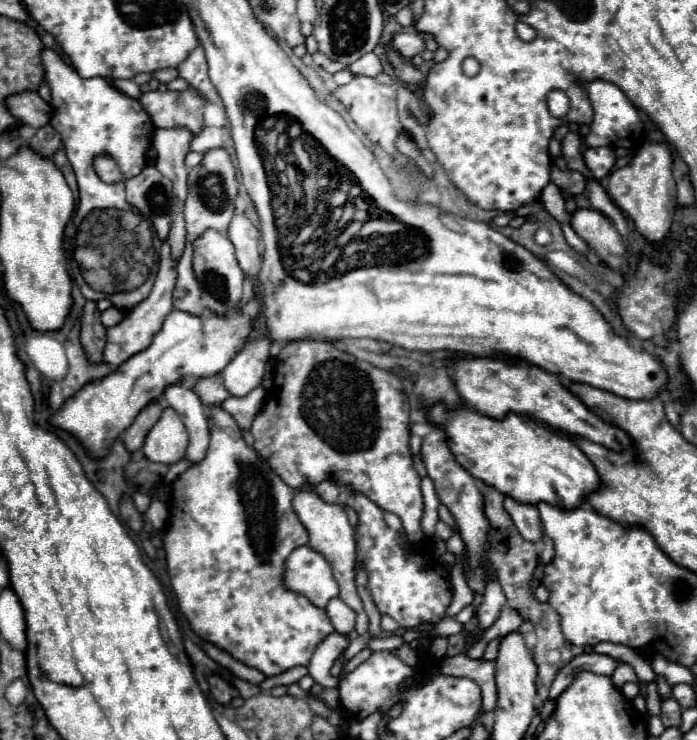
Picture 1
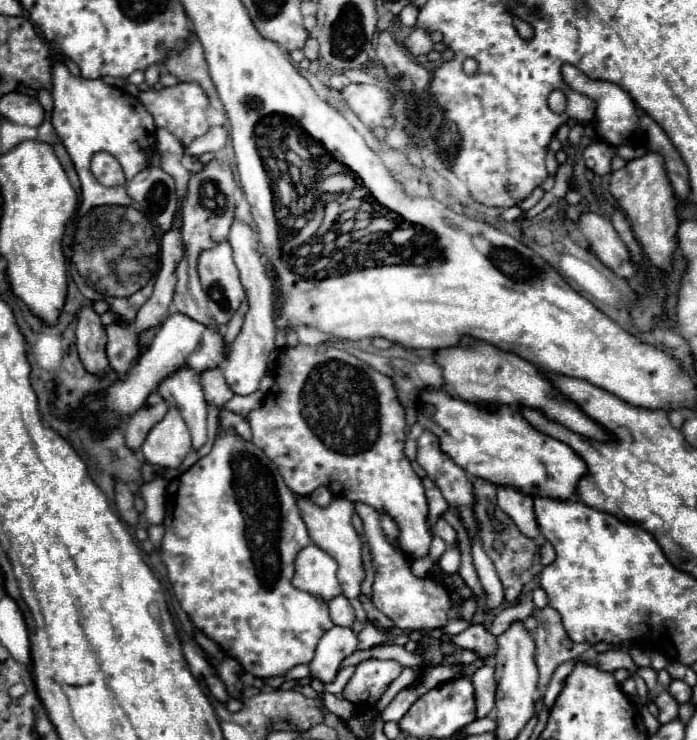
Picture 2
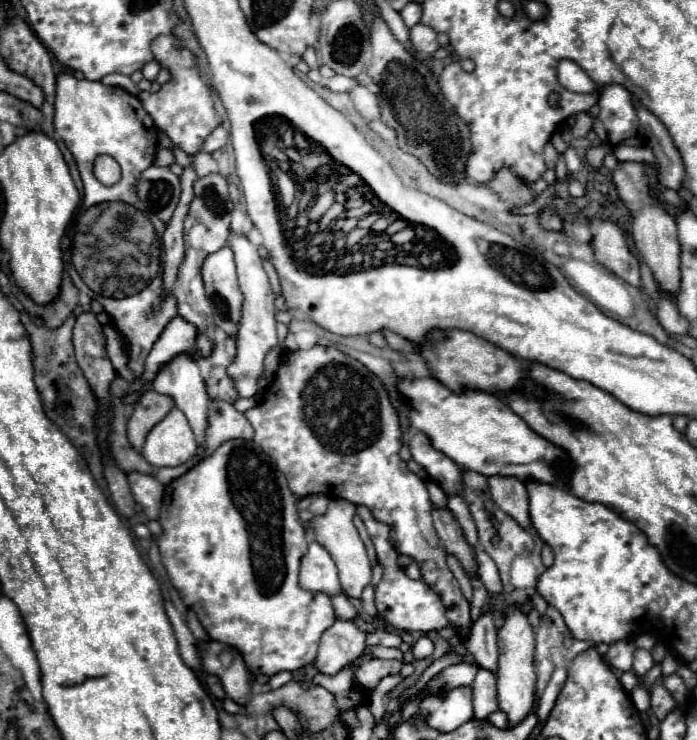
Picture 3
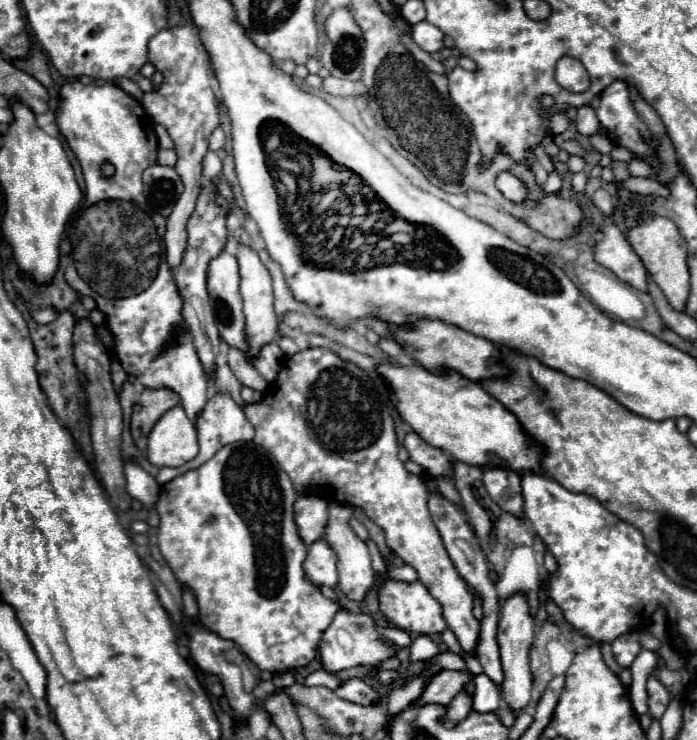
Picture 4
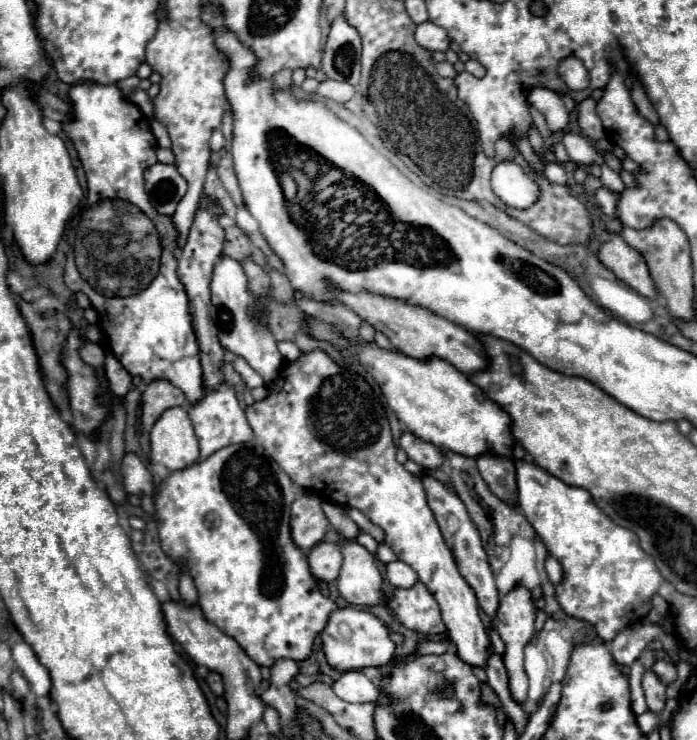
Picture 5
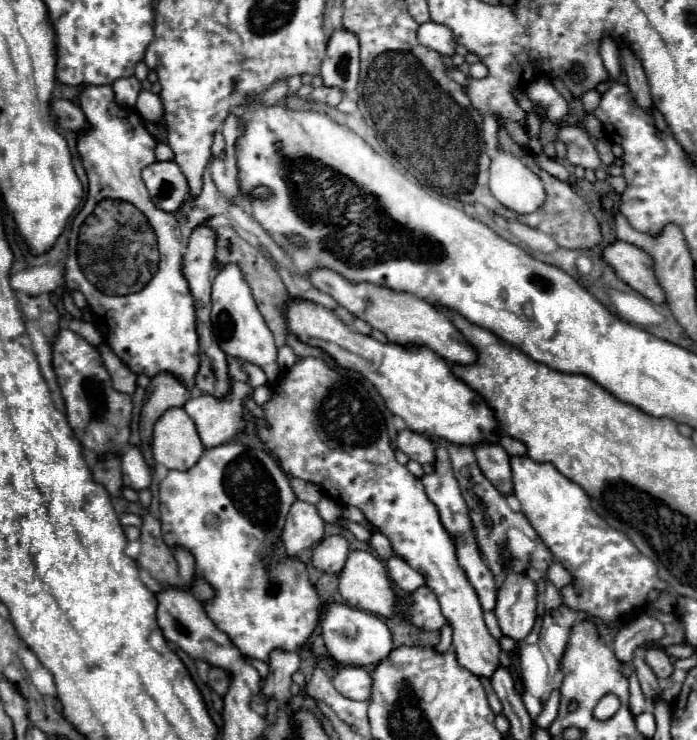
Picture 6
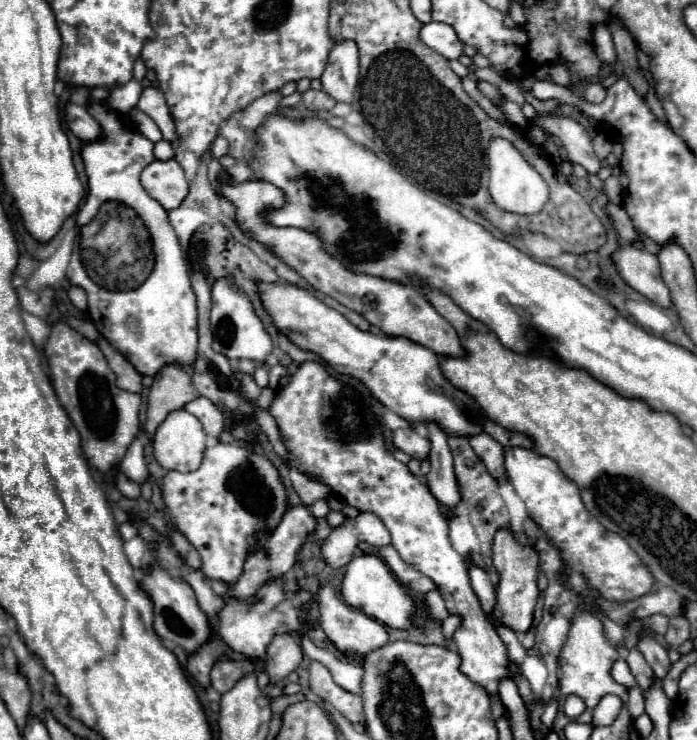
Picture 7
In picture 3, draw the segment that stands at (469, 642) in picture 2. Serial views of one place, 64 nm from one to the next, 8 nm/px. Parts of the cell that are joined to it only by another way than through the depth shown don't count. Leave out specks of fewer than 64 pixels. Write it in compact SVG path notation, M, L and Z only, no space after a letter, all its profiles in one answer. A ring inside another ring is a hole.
M490 608L484 612L470 630L468 638L462 638L462 644L472 652L476 662L490 670L492 674L498 672L498 644L496 644L496 622L494 622L494 610Z

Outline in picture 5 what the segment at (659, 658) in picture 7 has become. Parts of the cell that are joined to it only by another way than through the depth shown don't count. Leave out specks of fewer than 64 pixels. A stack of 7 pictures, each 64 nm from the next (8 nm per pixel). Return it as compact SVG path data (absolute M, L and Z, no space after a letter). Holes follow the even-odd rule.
M656 660L652 670L656 672L656 676L664 682L664 684L670 684L676 680L676 666L672 662L666 662L666 660Z

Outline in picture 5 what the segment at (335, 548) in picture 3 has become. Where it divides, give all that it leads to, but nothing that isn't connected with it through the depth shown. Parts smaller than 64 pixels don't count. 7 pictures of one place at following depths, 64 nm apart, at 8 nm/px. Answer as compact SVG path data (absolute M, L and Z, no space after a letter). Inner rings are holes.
M358 542L342 544L342 568L338 576L338 590L342 598L356 606L380 606L384 604L384 578L380 568L364 546Z

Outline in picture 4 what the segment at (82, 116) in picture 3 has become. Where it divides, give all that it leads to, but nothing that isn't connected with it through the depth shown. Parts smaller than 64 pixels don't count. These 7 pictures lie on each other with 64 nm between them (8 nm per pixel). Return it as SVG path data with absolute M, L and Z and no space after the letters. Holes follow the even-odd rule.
M72 80L60 90L56 122L68 146L80 160L88 206L100 200L128 200L140 208L148 208L142 194L142 172L156 164L158 138L154 134L152 120L140 102L112 82L88 86L80 80ZM104 162L110 162L116 168L112 176L102 174Z

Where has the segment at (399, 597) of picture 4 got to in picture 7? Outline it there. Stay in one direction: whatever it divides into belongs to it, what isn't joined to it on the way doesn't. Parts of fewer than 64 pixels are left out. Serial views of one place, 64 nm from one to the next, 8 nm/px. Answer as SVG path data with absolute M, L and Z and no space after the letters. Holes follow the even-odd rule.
M432 590L426 594L426 602L428 602L428 612L432 618L438 618L438 620L446 620L450 616L446 604L444 604L444 598L438 590Z

